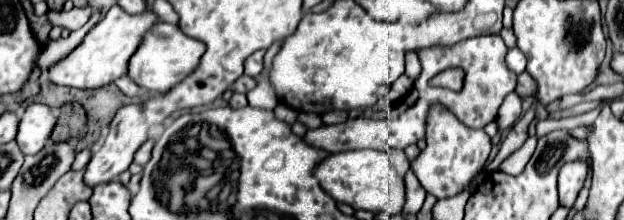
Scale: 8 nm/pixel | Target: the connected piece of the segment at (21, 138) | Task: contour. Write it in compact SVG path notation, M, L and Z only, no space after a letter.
M30 104L18 126L16 142L24 154L38 154L44 144L50 140L50 134L58 122L58 114L54 108L46 104Z

